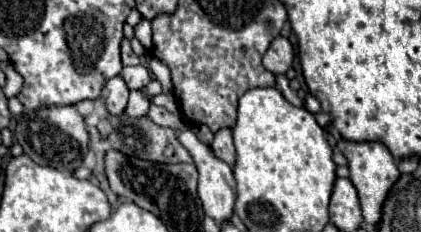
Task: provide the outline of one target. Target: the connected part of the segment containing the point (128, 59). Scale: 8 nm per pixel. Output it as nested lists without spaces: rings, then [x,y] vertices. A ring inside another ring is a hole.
[[[124,38],[122,40],[122,66],[136,66],[136,64],[140,64],[140,58],[132,52],[130,42]]]

